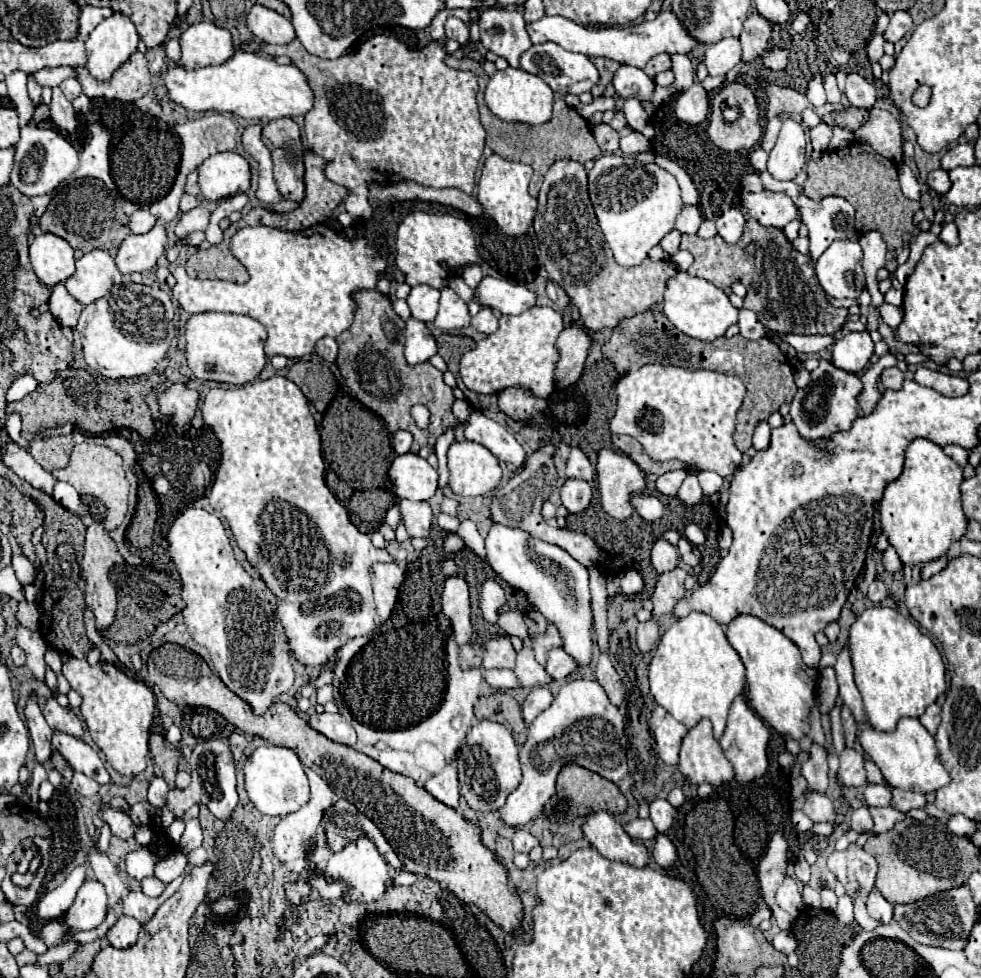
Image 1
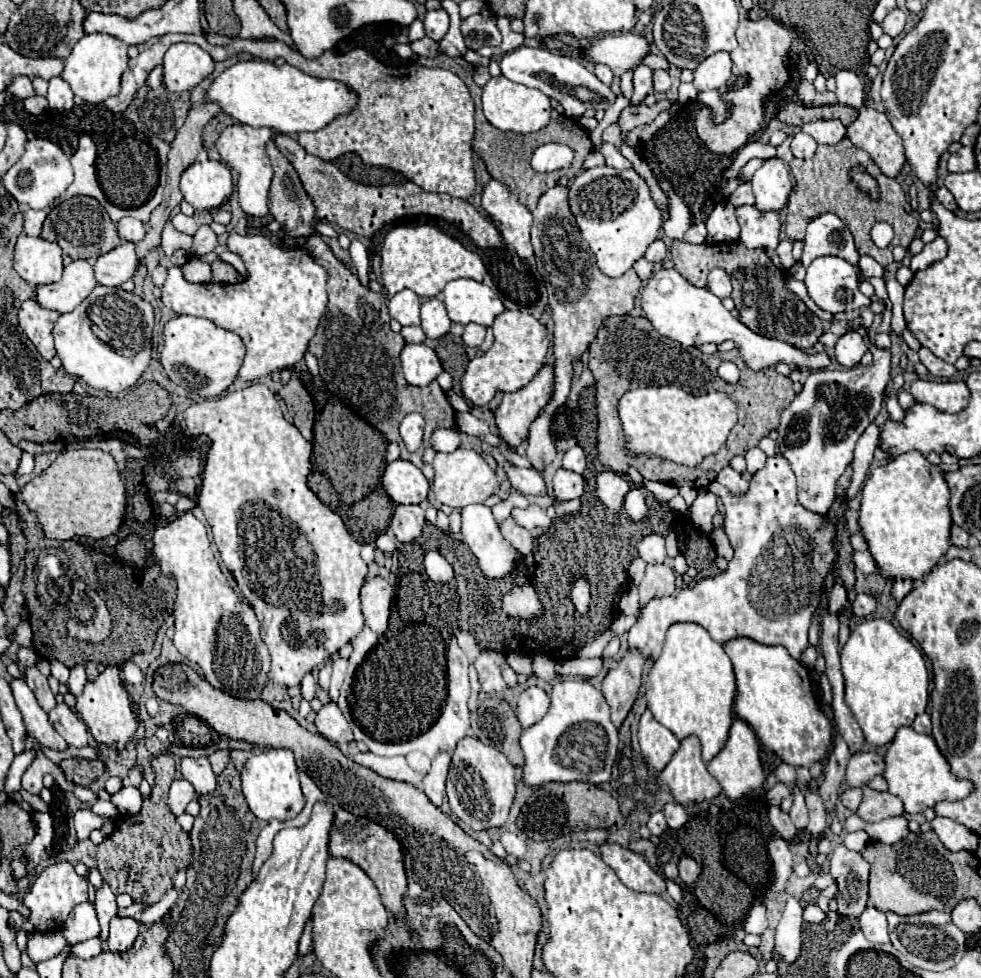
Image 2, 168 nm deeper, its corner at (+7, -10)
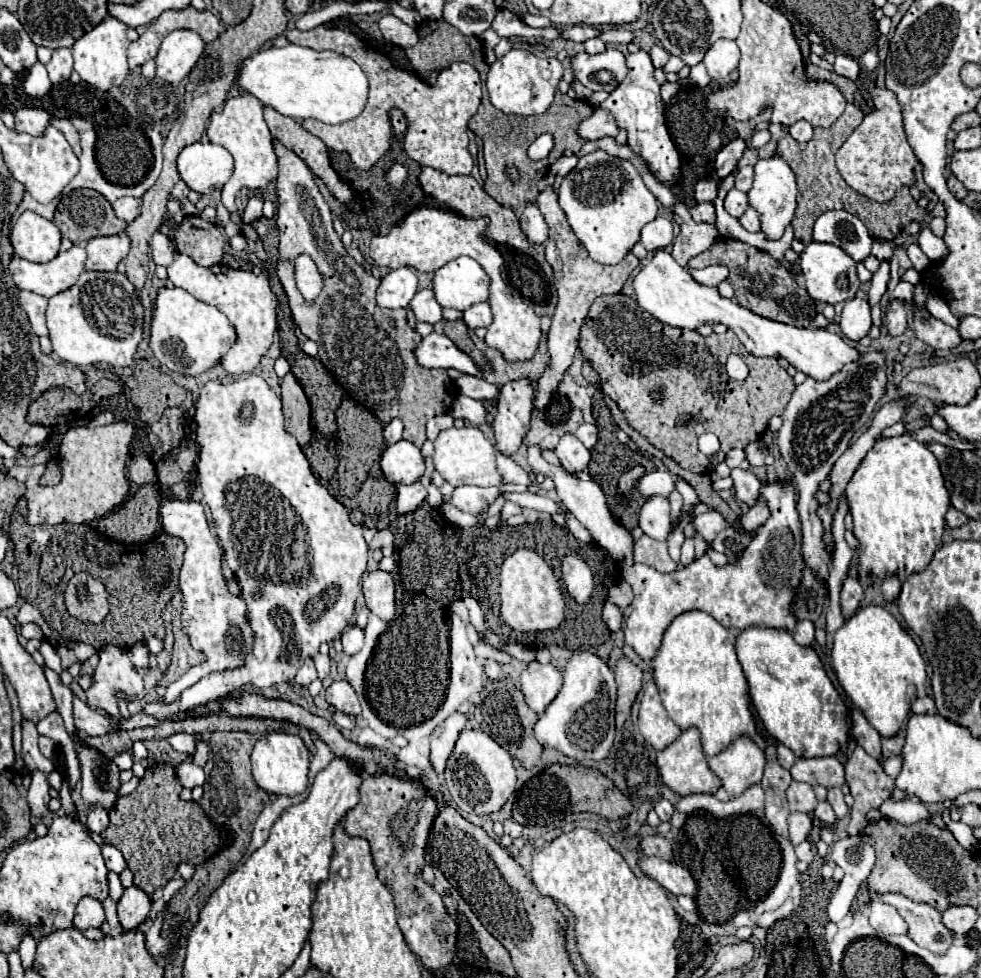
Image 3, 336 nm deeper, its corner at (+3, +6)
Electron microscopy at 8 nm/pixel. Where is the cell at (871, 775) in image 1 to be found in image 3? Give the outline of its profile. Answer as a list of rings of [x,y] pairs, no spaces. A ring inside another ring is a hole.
[[[901,756],[887,758],[887,760],[883,760],[881,764],[883,764],[883,770],[885,770],[891,778],[897,778],[897,774],[901,772]]]

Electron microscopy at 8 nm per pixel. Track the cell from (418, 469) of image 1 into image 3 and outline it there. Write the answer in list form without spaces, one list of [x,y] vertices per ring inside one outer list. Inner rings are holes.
[[[399,440],[383,452],[381,470],[391,484],[413,484],[425,472],[425,458],[413,442]]]

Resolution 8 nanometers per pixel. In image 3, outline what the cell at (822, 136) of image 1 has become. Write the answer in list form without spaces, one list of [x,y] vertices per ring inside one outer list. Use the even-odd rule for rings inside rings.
[[[799,120],[799,122],[795,122],[795,124],[789,126],[789,134],[797,142],[809,142],[813,138],[813,126],[807,120]]]

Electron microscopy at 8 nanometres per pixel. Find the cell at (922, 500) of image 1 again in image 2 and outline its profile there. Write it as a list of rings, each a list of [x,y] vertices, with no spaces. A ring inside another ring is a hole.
[[[905,452],[893,460],[887,460],[883,466],[871,468],[869,476],[861,490],[861,508],[859,508],[859,526],[863,538],[869,546],[869,552],[879,568],[883,578],[897,580],[921,580],[939,558],[949,550],[949,530],[951,530],[951,512],[949,512],[949,488],[943,478],[943,470],[927,462],[927,458],[917,452]]]

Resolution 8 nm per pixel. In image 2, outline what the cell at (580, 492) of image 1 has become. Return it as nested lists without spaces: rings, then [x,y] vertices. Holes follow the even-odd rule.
[[[559,468],[553,476],[553,484],[555,484],[555,496],[561,500],[571,500],[571,498],[579,498],[583,494],[585,482],[583,476],[577,472],[569,472],[565,468]]]

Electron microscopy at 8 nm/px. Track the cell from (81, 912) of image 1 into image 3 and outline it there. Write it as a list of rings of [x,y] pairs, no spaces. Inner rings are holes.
[[[83,896],[77,904],[73,926],[77,930],[85,930],[85,928],[99,928],[103,922],[105,922],[105,914],[101,902],[91,896]]]

